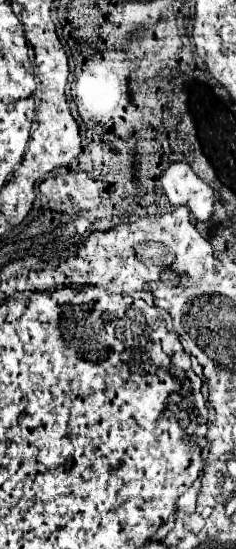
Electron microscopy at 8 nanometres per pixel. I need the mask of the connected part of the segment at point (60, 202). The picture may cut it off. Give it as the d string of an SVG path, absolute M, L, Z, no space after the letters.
M66 171L40 183L40 193L54 211L92 209L100 203L96 181L86 171Z

